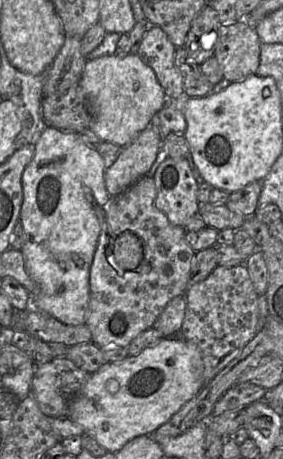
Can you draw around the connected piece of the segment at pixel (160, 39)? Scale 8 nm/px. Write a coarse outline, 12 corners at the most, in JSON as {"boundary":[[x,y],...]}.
{"boundary":[[148,26],[136,53],[154,71],[168,100],[185,97],[176,49]]}

